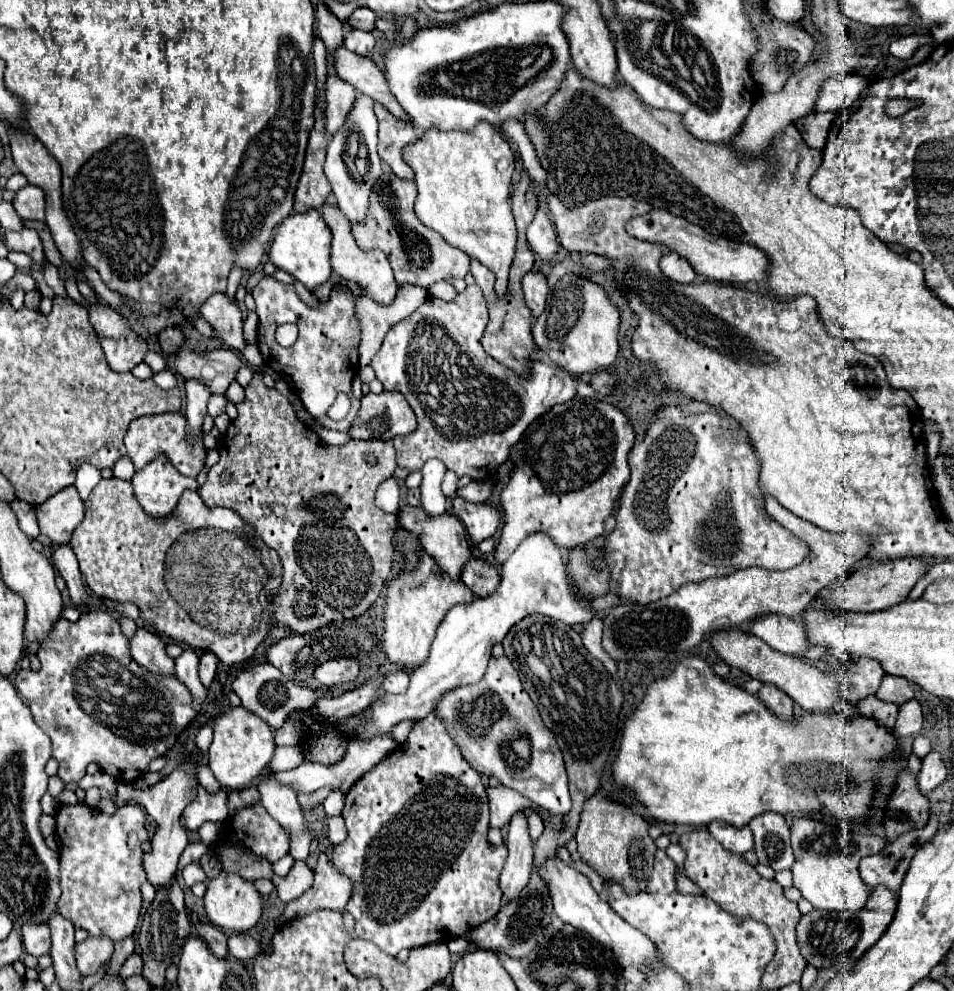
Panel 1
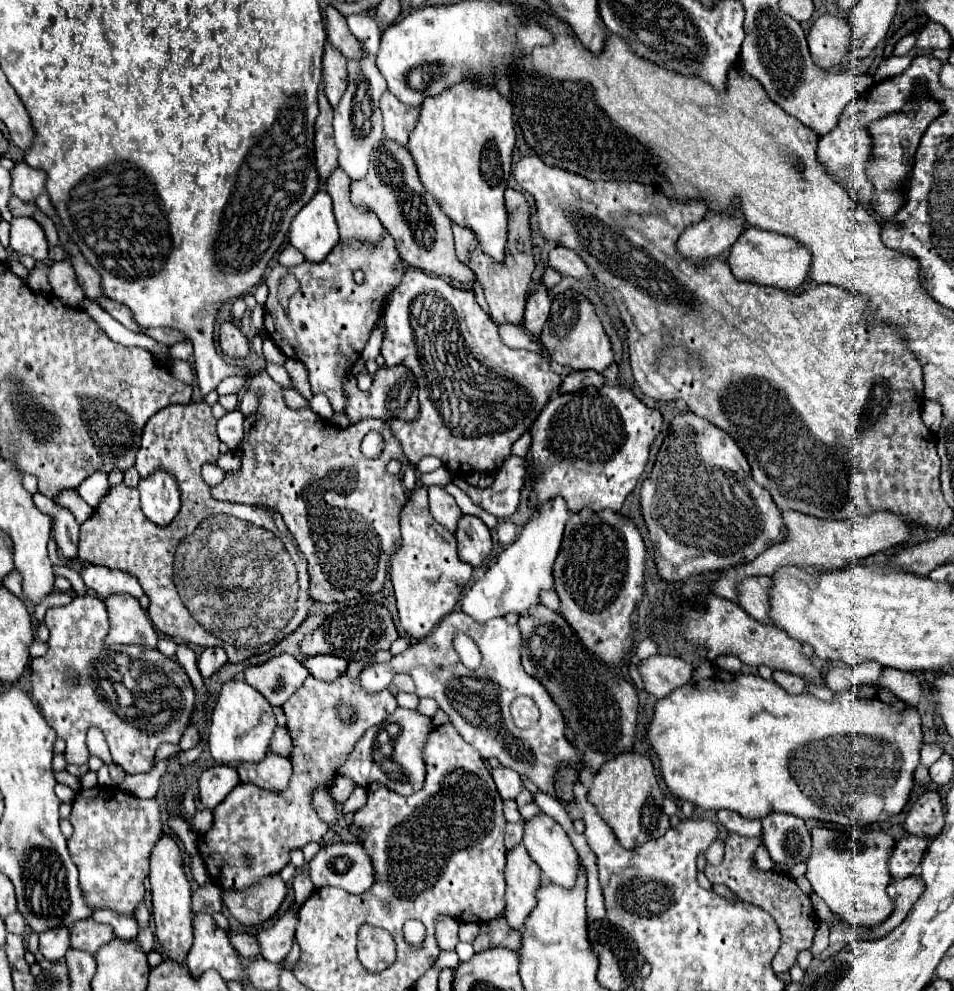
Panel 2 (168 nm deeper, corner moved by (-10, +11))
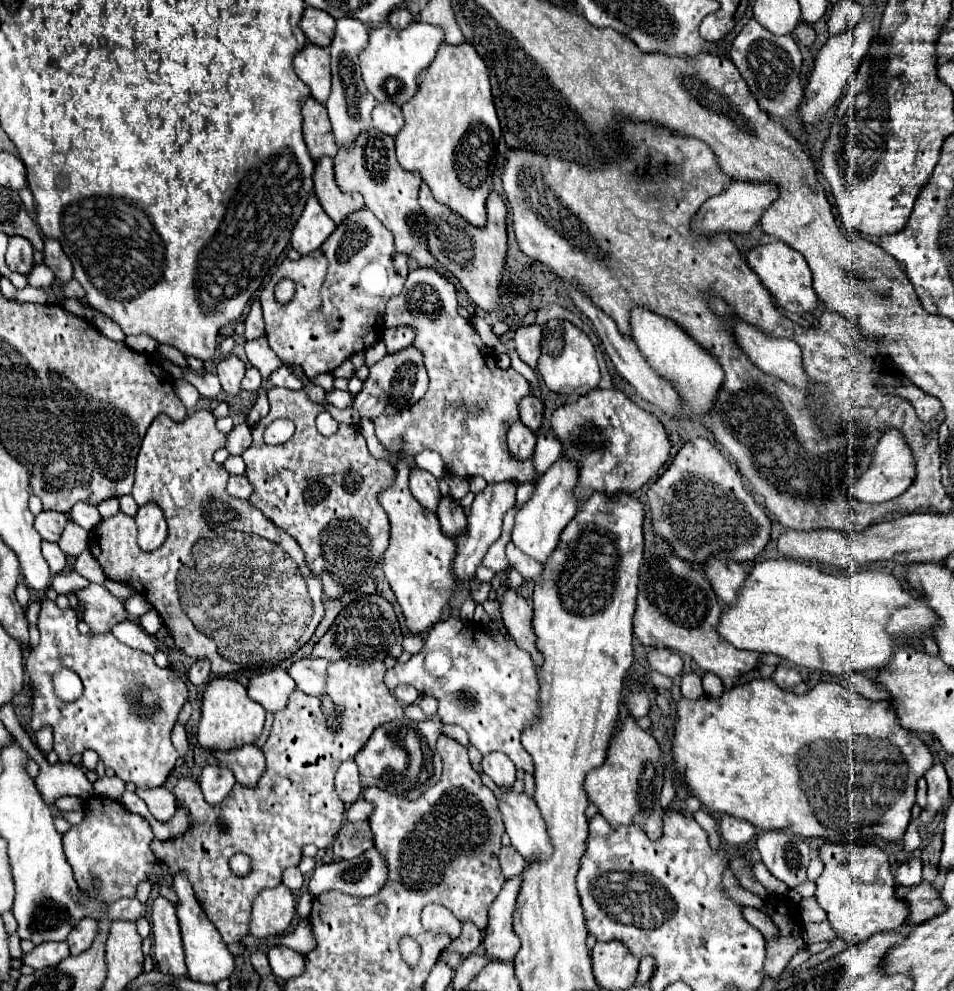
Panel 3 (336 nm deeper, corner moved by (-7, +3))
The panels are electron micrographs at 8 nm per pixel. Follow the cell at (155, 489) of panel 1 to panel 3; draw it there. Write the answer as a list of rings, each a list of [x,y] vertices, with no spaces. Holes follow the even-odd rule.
[[[148,502],[138,508],[136,526],[138,526],[138,544],[142,550],[160,548],[168,536],[166,516],[156,502]]]

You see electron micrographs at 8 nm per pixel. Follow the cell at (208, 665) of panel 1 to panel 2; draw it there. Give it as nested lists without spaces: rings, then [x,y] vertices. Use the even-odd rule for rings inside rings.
[[[205,648],[203,654],[197,660],[199,672],[203,678],[209,678],[213,672],[217,672],[227,662],[227,654],[223,648]]]

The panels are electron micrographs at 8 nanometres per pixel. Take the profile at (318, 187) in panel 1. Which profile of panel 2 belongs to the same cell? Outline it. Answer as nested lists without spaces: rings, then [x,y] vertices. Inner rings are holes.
[[[319,86],[319,116],[315,120],[315,160],[317,160],[317,172],[319,180],[325,182],[325,178],[337,168],[337,148],[333,140],[333,108],[325,96],[323,86]]]

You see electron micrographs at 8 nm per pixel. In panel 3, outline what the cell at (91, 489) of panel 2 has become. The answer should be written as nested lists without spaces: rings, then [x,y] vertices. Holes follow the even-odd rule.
[[[78,502],[78,504],[74,504],[74,508],[70,512],[70,520],[74,520],[76,524],[80,524],[86,530],[94,530],[94,526],[100,520],[100,512],[90,502]]]

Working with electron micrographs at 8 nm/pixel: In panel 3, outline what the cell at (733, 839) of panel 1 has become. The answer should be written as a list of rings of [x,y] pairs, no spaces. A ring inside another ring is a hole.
[[[724,814],[720,824],[720,836],[724,838],[724,842],[728,846],[740,846],[740,844],[748,844],[754,836],[756,836],[756,828],[750,826],[746,820],[738,820],[734,816]]]

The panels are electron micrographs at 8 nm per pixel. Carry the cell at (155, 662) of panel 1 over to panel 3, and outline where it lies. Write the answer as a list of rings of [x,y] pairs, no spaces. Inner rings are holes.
[[[90,584],[88,588],[76,592],[78,600],[86,604],[84,612],[84,622],[90,628],[92,636],[98,634],[108,634],[112,628],[128,618],[128,612],[116,596],[112,596],[104,586],[100,584]]]

